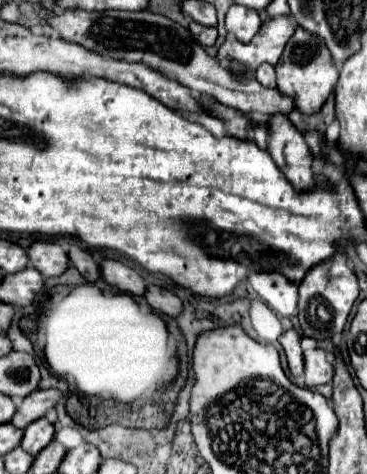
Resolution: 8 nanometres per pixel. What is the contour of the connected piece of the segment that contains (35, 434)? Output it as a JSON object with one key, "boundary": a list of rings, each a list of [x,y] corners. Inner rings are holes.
{"boundary":[[[39,418],[37,422],[33,422],[25,428],[25,438],[21,440],[21,448],[29,450],[29,454],[37,456],[53,440],[53,434],[55,434],[55,426],[49,420]]]}

